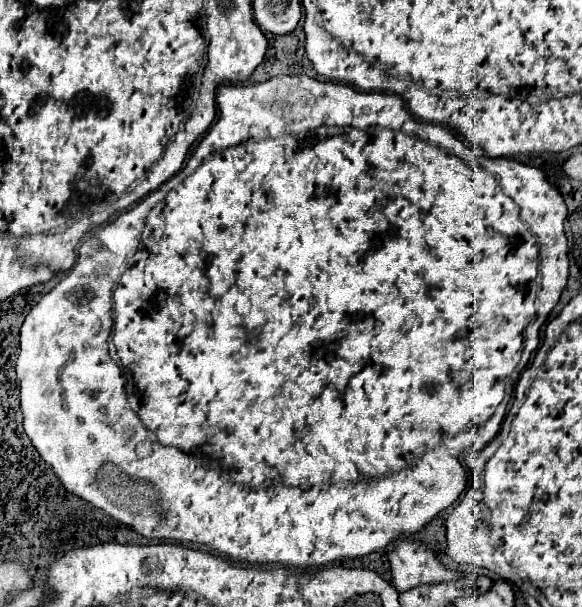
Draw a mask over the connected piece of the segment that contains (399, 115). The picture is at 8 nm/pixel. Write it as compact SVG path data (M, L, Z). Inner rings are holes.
M298 74L276 76L258 84L222 84L216 92L216 102L220 110L218 122L210 126L210 132L204 134L184 168L174 178L162 184L156 192L146 194L146 198L132 202L125 210L112 214L104 208L102 212L82 216L72 224L74 228L86 228L76 264L62 282L40 298L20 330L16 374L20 380L24 430L44 462L52 466L72 494L102 508L106 514L128 524L146 538L208 544L233 562L256 566L278 563L292 569L301 566L318 569L334 560L366 556L386 548L390 540L418 532L465 490L466 470L460 455L468 448L479 451L488 444L488 440L480 440L480 434L486 434L483 423L502 402L506 380L516 364L520 362L516 368L518 372L527 367L538 346L540 326L566 288L566 204L562 194L548 184L542 170L512 158L492 160L480 156L476 162L481 168L466 168L472 164L472 156L476 156L476 148L472 148L474 144L452 128L414 118L408 108L404 108L402 98L394 94L358 92L346 84L314 80ZM148 430L154 432L160 442L154 440Z

